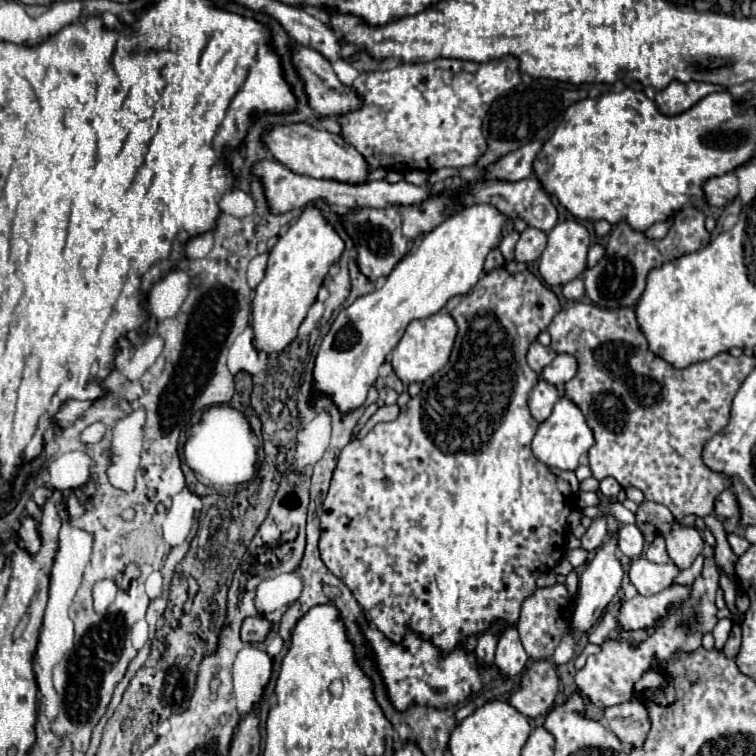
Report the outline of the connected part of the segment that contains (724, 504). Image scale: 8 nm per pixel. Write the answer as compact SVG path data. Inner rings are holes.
M724 490L718 498L716 498L716 516L724 516L724 518L728 518L728 516L738 516L740 514L740 506L738 506L738 502L736 502L736 494L732 492L732 490Z

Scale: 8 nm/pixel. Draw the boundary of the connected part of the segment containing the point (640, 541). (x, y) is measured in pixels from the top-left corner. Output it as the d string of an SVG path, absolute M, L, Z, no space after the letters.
M622 524L618 530L618 550L628 558L638 558L644 548L644 536L636 524Z

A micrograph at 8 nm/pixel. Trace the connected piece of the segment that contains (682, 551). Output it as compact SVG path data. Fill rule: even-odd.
M674 526L666 534L666 550L678 568L690 568L698 554L702 554L704 540L692 526Z

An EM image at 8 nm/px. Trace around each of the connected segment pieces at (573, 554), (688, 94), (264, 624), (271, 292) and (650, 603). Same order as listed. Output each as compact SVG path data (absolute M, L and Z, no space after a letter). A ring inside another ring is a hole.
M576 548L576 550L566 552L566 560L572 564L572 568L578 568L580 564L584 564L586 558L588 558L588 552L584 548Z
M670 82L664 90L656 92L656 104L660 108L662 114L674 116L680 114L688 108L692 108L698 100L702 100L704 96L708 96L710 92L720 90L720 86L714 84L706 84L706 82Z
M250 616L242 624L242 640L250 642L250 644L260 644L266 640L270 628L272 628L272 622L268 618Z
M306 206L288 232L278 238L278 244L270 252L266 276L254 290L252 328L258 350L266 354L282 352L296 338L298 326L306 318L330 266L338 262L342 250L344 240L326 222L322 212L316 206Z
M674 584L654 596L648 596L648 598L636 596L632 600L626 600L620 608L618 622L626 630L648 628L654 622L658 622L660 618L664 618L664 614L668 614L668 610L672 610L672 606L680 606L680 602L686 602L688 590L690 590L690 586Z

